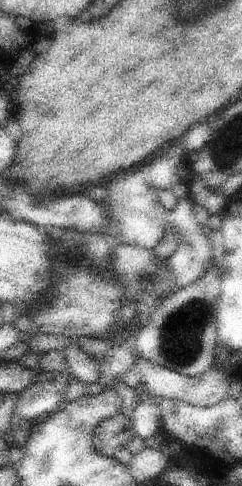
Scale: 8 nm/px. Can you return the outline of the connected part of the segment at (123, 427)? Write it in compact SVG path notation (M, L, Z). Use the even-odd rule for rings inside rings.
M118 413L103 420L95 428L93 445L100 454L108 458L116 458L116 451L124 448L136 435L132 421L122 413Z

